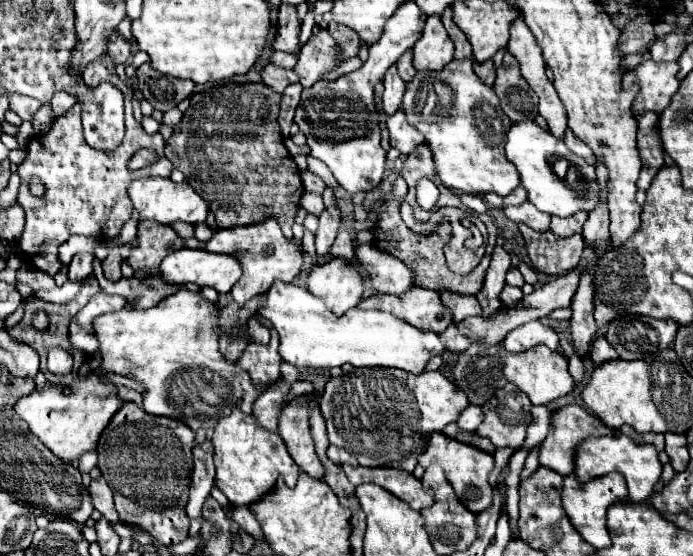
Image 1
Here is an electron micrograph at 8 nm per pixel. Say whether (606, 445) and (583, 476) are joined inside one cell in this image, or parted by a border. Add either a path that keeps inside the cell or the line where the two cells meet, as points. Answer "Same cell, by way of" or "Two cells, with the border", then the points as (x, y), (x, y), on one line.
Same cell, by way of (588, 445)

